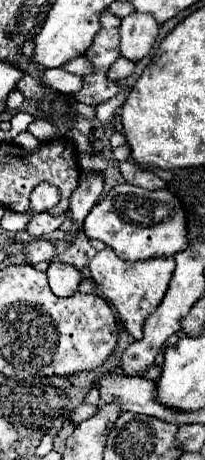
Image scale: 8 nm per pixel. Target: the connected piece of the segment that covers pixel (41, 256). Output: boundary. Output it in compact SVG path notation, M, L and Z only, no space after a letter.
M37 238L37 240L31 240L25 248L27 248L27 260L29 260L31 264L51 262L51 260L55 260L55 256L57 256L55 242L51 242L51 240Z

